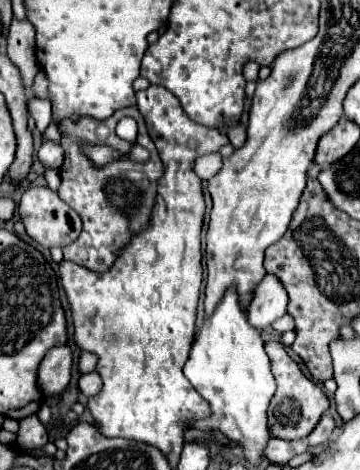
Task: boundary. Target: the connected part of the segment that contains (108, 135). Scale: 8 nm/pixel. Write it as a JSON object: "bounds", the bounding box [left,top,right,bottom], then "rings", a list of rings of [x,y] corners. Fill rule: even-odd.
{"bounds":[57,107,163,271],"rings":[[[137,107],[119,109],[109,119],[103,121],[91,117],[81,117],[79,121],[61,119],[61,145],[65,149],[65,163],[59,169],[61,185],[57,193],[83,221],[83,231],[75,239],[75,243],[63,247],[63,259],[75,261],[93,271],[107,271],[107,267],[111,267],[117,251],[127,243],[127,239],[133,233],[141,231],[143,227],[147,227],[151,217],[151,207],[155,201],[157,179],[159,175],[163,175],[161,173],[163,163],[157,155],[153,141],[149,139],[145,121]],[[121,117],[133,117],[137,121],[139,125],[137,143],[147,147],[151,153],[147,163],[135,163],[127,157],[131,143],[115,135],[115,125],[119,123]],[[87,145],[109,145],[121,153],[121,159],[115,159],[103,167],[95,167],[95,163],[83,153],[83,147]]]}

